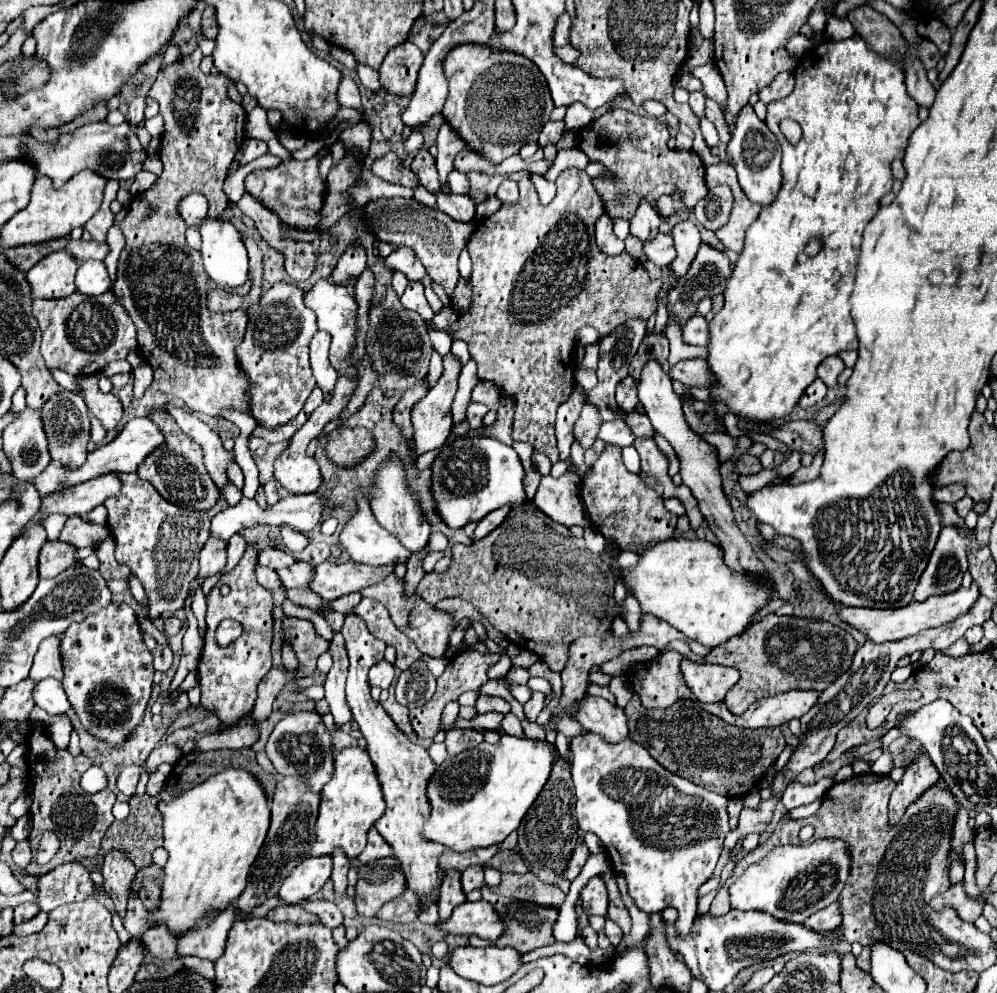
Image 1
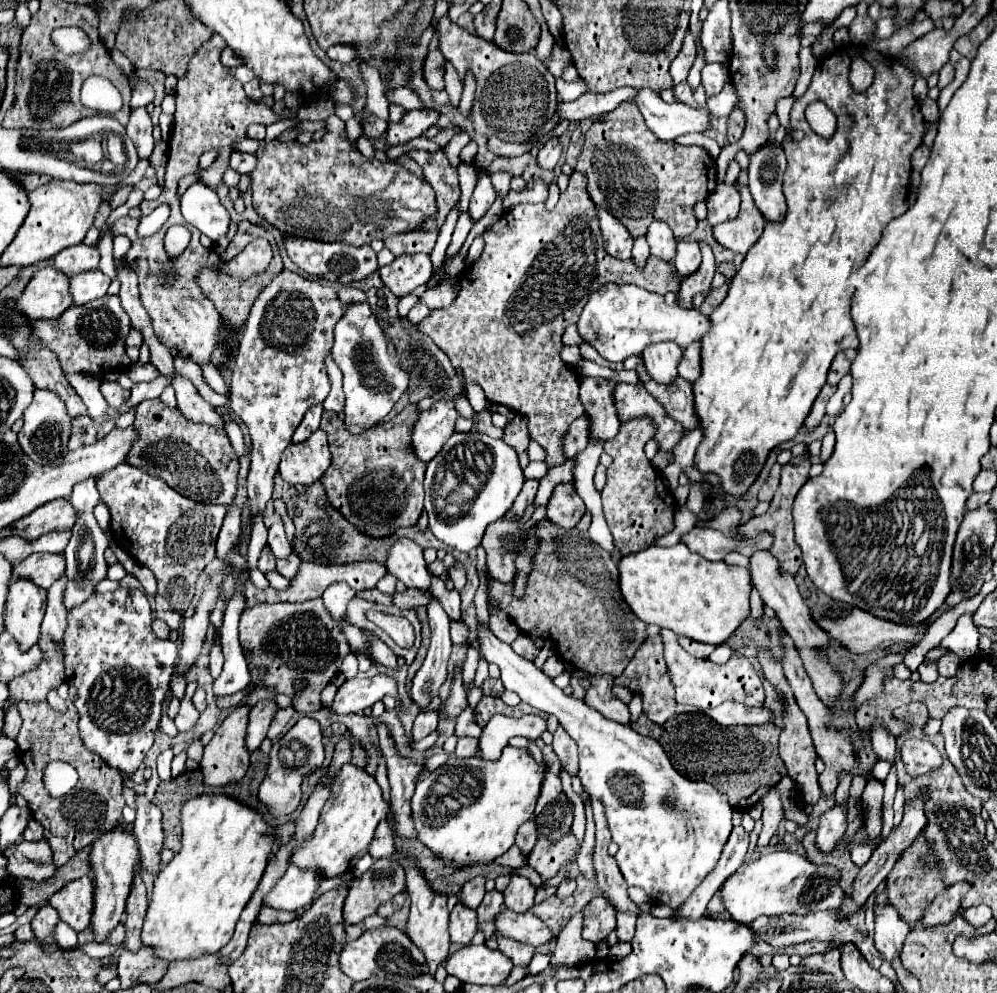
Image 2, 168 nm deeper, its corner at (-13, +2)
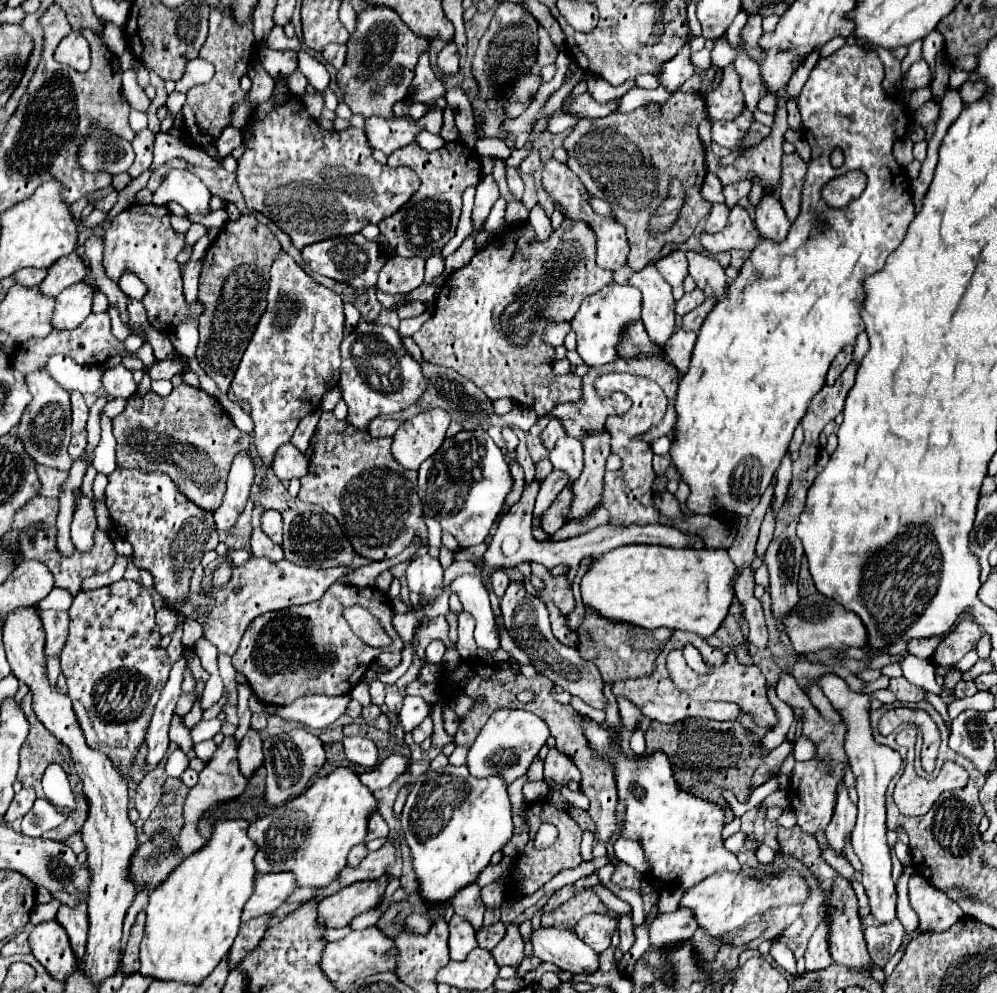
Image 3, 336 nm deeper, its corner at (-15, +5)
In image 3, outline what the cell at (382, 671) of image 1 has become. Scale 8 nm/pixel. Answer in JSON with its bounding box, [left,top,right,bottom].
[275,695,349,729]

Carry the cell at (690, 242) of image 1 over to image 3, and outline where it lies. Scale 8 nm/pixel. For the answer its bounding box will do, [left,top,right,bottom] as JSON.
[675,289,705,315]

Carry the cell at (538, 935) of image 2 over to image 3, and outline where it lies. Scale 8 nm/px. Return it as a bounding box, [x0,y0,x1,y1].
[531,927,599,975]

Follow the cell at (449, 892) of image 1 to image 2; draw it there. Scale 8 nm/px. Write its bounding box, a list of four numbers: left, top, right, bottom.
[449,902,477,944]

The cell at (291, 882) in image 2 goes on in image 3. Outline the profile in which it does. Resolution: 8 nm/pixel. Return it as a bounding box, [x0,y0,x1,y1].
[241,873,295,921]

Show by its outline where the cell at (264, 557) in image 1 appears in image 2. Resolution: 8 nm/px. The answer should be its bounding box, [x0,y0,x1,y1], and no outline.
[267,522,291,558]

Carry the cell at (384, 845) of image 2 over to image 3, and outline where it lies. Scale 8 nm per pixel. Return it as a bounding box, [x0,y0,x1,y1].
[367,811,389,841]

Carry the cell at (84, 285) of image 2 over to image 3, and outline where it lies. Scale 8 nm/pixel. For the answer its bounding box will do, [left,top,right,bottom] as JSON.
[51,283,93,331]

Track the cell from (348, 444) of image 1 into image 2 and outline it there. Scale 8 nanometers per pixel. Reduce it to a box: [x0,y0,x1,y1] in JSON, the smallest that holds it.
[321,404,427,536]

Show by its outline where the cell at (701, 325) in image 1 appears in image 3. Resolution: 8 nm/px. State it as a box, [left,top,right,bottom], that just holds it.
[571,283,641,367]

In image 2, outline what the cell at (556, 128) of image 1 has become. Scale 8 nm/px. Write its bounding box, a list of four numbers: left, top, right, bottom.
[537,136,563,170]

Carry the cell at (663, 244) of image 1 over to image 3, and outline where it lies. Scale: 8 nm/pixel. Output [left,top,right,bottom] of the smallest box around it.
[687,251,729,301]

